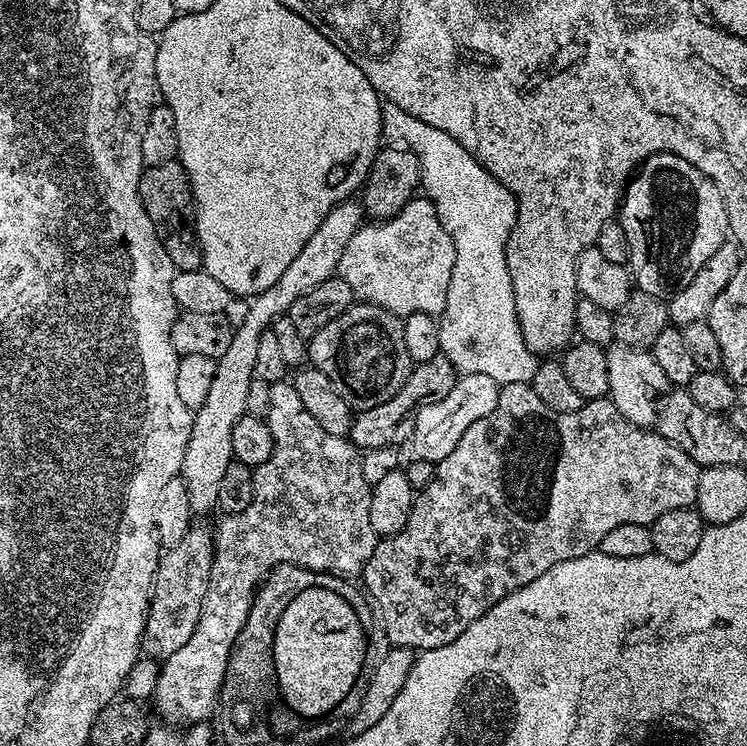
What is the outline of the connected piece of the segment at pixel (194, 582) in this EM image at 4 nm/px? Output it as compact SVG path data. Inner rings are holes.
M189 527L188 533L182 538L182 542L175 544L161 555L160 564L156 568L156 576L152 580L152 598L148 601L148 617L144 623L144 639L142 652L145 657L157 656L157 661L168 659L174 650L186 646L190 634L194 634L194 626L198 626L198 618L204 609L206 590L210 582L210 570L212 569L212 554L214 551L214 536L211 531L204 528Z

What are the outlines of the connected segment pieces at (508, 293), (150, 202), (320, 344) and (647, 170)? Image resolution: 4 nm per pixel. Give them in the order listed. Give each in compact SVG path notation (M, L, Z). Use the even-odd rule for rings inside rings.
M385 103L380 117L384 123L383 135L385 137L393 136L396 139L393 141L399 142L403 147L408 148L411 152L415 152L419 158L420 188L422 189L423 195L431 200L433 206L436 207L436 217L442 222L446 234L450 234L450 238L454 242L454 250L456 251L454 274L450 278L450 290L446 294L446 306L444 307L442 319L440 320L440 350L442 355L456 367L457 373L460 374L487 374L489 378L494 378L494 382L501 386L506 384L531 384L534 378L534 370L538 363L538 356L537 353L531 352L526 346L524 336L520 333L520 324L516 320L516 307L514 306L514 290L512 289L510 274L506 266L506 246L508 245L512 228L516 225L516 195L510 190L506 190L506 186L499 184L459 142L454 138L450 138L450 134L446 134L446 130L438 130L434 126L422 122L417 116L411 116L406 110L399 108L397 104Z
M179 159L167 160L161 164L150 164L140 176L140 201L154 222L154 230L170 254L177 272L201 270L202 257L196 239L196 205L192 199L192 187L186 170Z
M354 302L308 340L311 367L322 370L334 382L334 390L346 398L353 410L382 406L382 402L390 402L402 390L414 367L410 354L406 354L403 329L401 317L385 308Z
M673 152L654 154L637 167L622 193L618 219L622 230L626 230L626 242L630 242L627 267L631 271L633 285L665 302L694 279L694 274L702 270L710 254L714 254L714 250L718 250L718 246L722 246L730 236L728 207L718 186L714 186L702 170L690 166L686 158L678 158L678 154Z

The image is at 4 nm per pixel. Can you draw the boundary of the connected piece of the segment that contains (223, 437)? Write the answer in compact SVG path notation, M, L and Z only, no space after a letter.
M349 198L334 205L330 214L322 218L322 226L314 230L310 242L302 246L298 258L294 258L294 262L286 266L282 278L278 278L274 286L262 290L247 301L248 309L245 310L240 324L238 320L235 325L226 354L222 354L216 361L214 382L210 385L206 402L202 402L202 406L192 418L190 438L186 442L186 454L179 475L184 477L193 513L213 511L216 508L218 485L222 482L226 466L230 466L234 458L232 454L234 422L238 422L238 418L246 415L246 397L250 394L250 382L256 374L254 361L258 358L258 342L262 334L271 329L279 316L287 316L290 306L294 306L294 302L298 302L302 294L308 294L310 290L314 290L314 286L322 286L322 282L331 280L337 275L342 250L350 246L350 238L354 238L354 234L365 220L364 205L359 199Z

